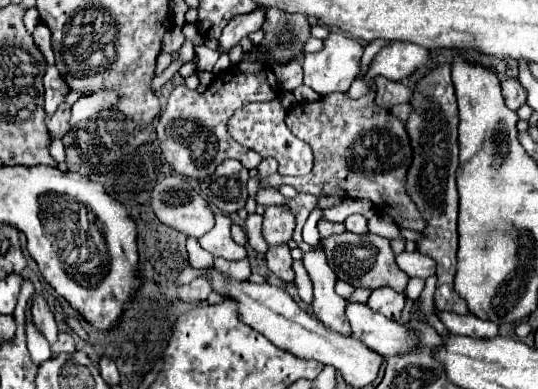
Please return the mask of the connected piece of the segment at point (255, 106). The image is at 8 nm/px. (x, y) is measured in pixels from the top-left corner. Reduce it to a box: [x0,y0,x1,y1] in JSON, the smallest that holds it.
[229,98,313,176]

